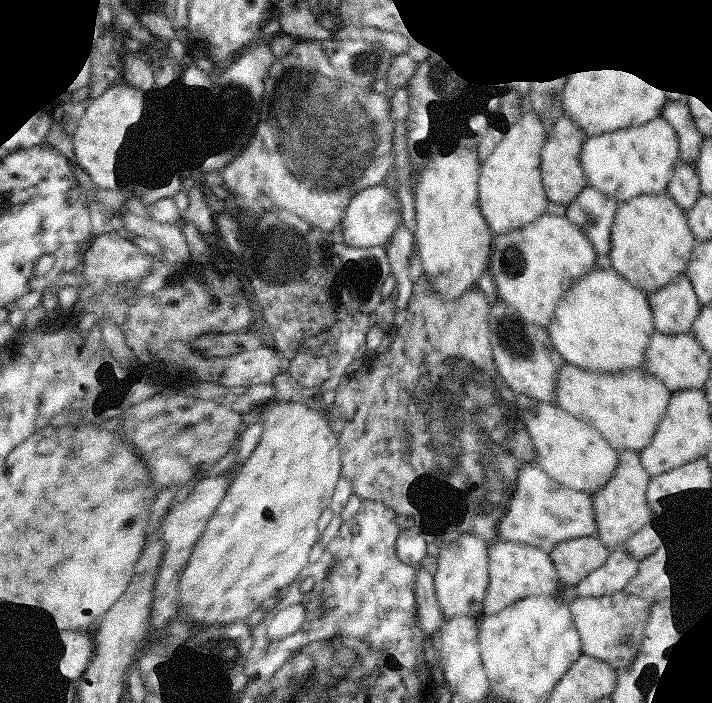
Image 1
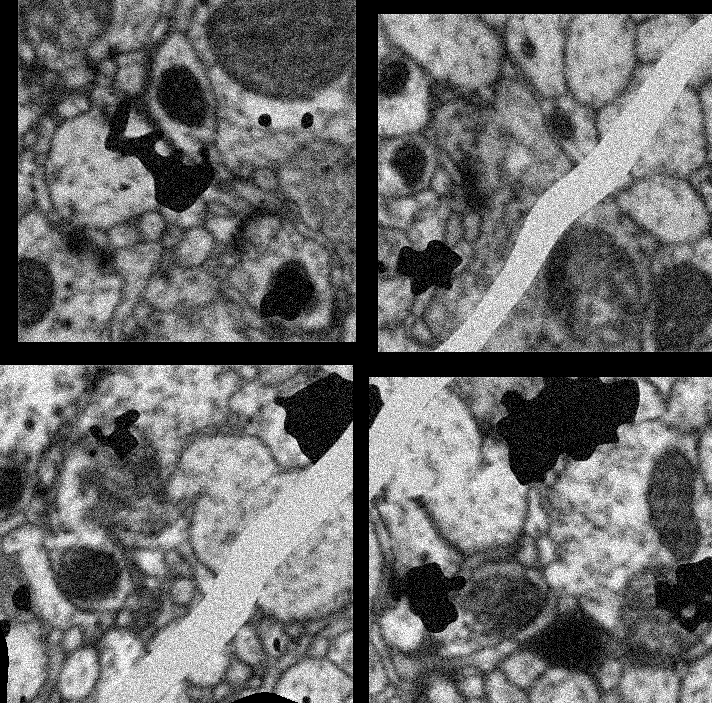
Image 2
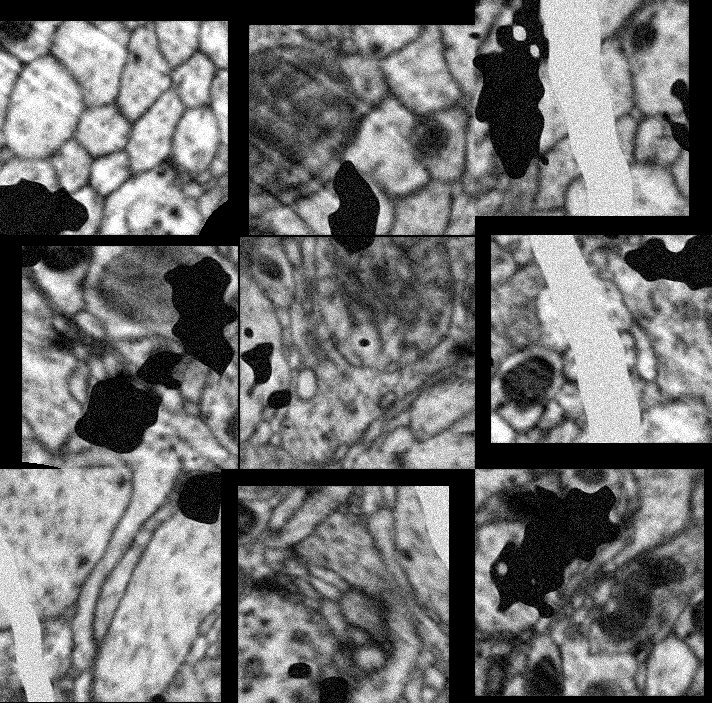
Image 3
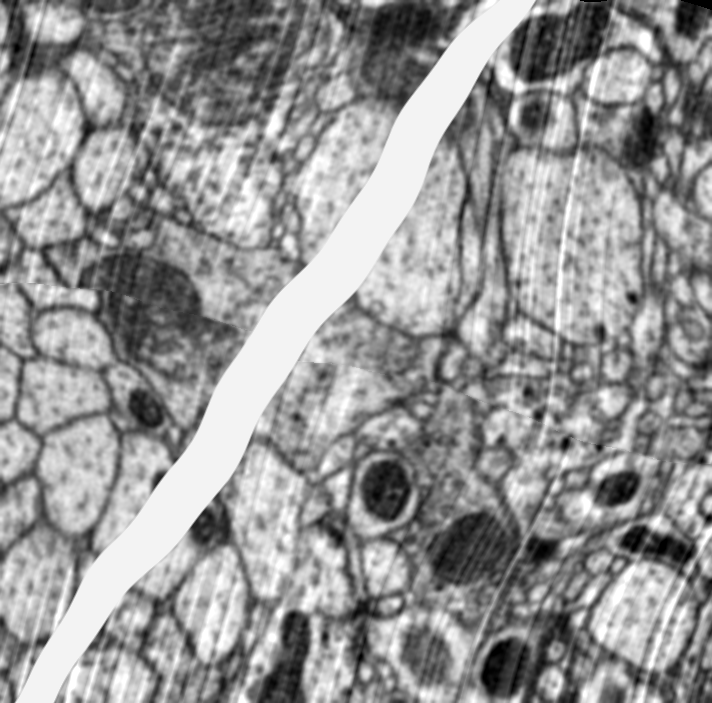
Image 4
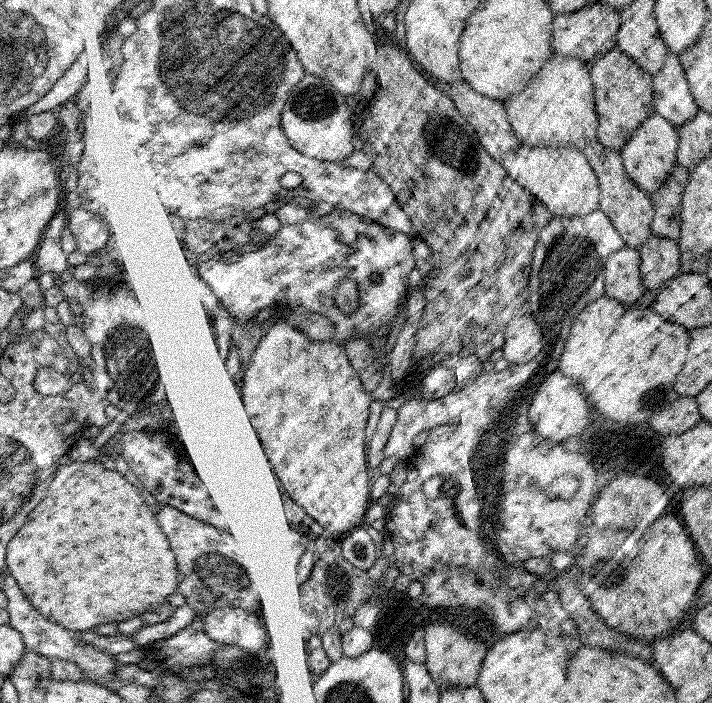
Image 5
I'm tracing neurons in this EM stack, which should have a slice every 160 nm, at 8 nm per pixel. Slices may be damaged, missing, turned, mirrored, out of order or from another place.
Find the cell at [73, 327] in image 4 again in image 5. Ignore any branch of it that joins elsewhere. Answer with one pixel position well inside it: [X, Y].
[563, 182]

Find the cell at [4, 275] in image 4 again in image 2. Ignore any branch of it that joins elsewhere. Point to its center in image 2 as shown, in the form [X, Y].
[689, 288]

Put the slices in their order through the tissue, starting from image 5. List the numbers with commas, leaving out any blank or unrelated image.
5, 2, 1, 3, 4

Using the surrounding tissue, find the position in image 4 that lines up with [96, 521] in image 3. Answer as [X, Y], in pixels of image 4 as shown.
[517, 209]

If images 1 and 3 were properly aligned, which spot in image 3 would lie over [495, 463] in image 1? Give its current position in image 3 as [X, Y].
[316, 143]

